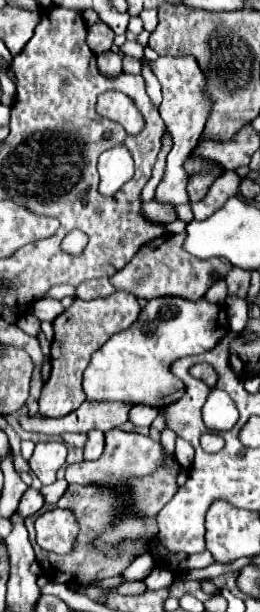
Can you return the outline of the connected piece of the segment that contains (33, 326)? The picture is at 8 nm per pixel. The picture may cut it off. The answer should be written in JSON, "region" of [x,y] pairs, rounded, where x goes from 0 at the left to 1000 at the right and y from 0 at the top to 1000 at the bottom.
{"region":[[[104,511],[69,521],[62,531],[112,547],[142,551],[158,525],[138,516]]]}

